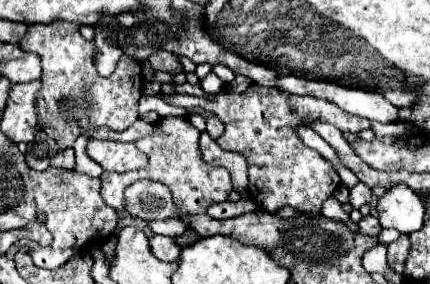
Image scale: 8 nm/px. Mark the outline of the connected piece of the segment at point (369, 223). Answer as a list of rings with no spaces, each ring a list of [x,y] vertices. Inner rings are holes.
[[[368,215],[368,217],[362,217],[360,221],[358,221],[358,231],[362,231],[362,233],[366,233],[366,235],[372,235],[372,237],[376,237],[378,233],[380,233],[380,223],[378,223],[378,217],[374,217],[374,215]]]

